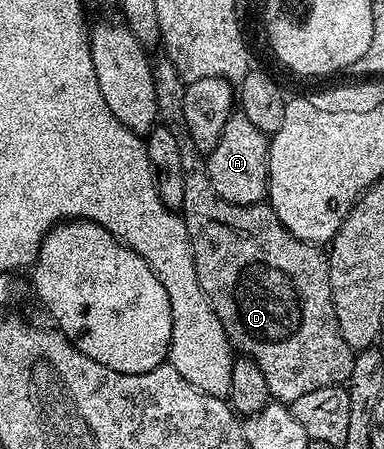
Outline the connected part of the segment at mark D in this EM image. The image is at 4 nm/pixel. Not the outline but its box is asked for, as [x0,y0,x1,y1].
[152,55,355,403]

